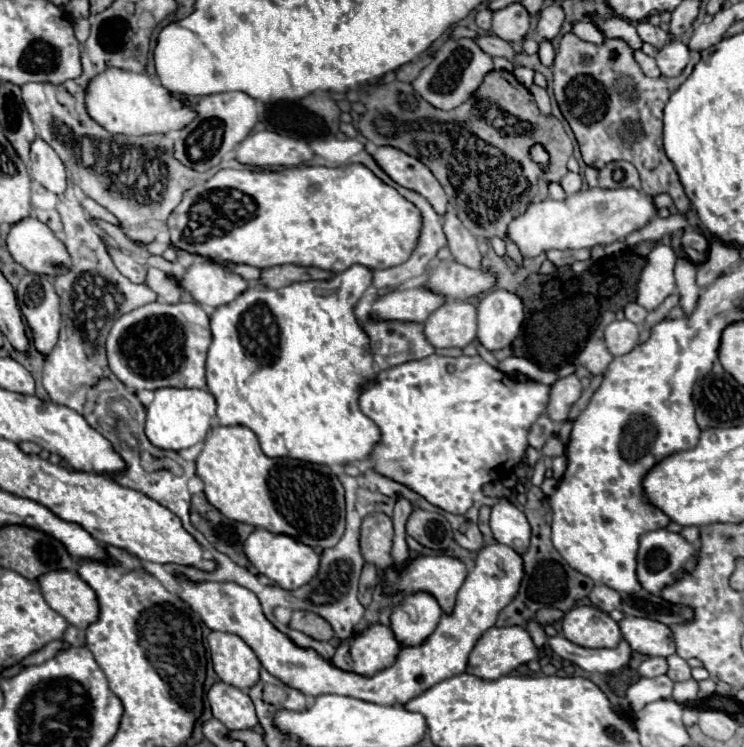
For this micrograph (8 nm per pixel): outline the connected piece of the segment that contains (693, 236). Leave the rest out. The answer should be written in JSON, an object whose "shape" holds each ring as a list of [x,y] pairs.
{"shape":[[[687,229],[683,235],[681,235],[681,245],[683,247],[691,247],[699,253],[707,253],[707,247],[709,247],[709,241],[695,229]]]}

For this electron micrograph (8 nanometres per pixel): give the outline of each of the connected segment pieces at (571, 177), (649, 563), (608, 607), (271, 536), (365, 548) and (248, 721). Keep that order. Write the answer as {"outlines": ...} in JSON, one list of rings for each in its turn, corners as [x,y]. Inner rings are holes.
{"outlines":[[[[567,173],[561,181],[559,181],[559,185],[565,189],[565,193],[577,193],[577,191],[581,191],[581,177],[579,177],[579,173]]],[[[657,529],[641,535],[639,539],[639,551],[637,551],[637,579],[645,591],[651,591],[653,595],[661,593],[663,587],[675,583],[679,575],[685,575],[687,571],[693,571],[699,561],[699,549],[689,543],[681,533],[671,533],[667,529]]],[[[595,585],[595,587],[591,589],[589,601],[591,601],[591,605],[595,605],[595,607],[599,607],[601,611],[609,613],[609,611],[613,611],[613,609],[619,607],[621,595],[619,595],[615,589],[607,587],[607,585]]],[[[255,529],[249,537],[247,537],[247,543],[243,543],[243,553],[245,557],[249,559],[249,563],[265,577],[269,577],[273,583],[277,583],[281,589],[299,589],[301,585],[309,583],[317,569],[319,569],[319,555],[295,541],[293,537],[289,535],[275,535],[275,533],[269,533],[267,529]]],[[[371,513],[361,523],[361,553],[367,563],[385,569],[393,563],[393,523],[385,513]]],[[[219,681],[207,691],[207,699],[213,717],[219,719],[229,731],[253,729],[257,725],[255,707],[245,691]]]]}

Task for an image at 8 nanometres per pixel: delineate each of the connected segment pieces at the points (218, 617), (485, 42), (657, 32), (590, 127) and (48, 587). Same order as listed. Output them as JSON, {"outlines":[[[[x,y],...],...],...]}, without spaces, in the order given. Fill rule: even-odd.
{"outlines":[[[[499,543],[483,547],[465,583],[461,585],[457,593],[457,603],[455,603],[453,613],[451,615],[443,613],[437,629],[421,647],[401,649],[397,655],[397,661],[391,667],[375,673],[373,677],[361,677],[357,673],[341,671],[333,667],[329,661],[321,659],[315,651],[293,645],[281,631],[277,631],[267,621],[267,617],[261,611],[261,603],[257,595],[237,583],[189,581],[185,575],[175,575],[175,581],[181,587],[179,597],[185,603],[189,603],[193,611],[201,615],[203,623],[211,631],[225,631],[225,633],[239,635],[253,649],[261,665],[271,675],[275,675],[289,687],[303,691],[307,697],[317,697],[321,693],[337,693],[337,695],[347,695],[347,697],[355,697],[355,699],[363,699],[363,701],[379,703],[379,705],[395,705],[395,703],[403,705],[415,695],[433,687],[435,683],[465,671],[467,657],[473,645],[477,643],[481,633],[485,633],[489,627],[495,625],[497,613],[513,601],[513,597],[517,595],[521,577],[523,577],[523,561],[511,547],[499,545]]],[[[479,35],[473,39],[487,55],[491,57],[505,57],[505,59],[513,59],[515,57],[515,51],[511,49],[511,43],[495,37],[495,35]]],[[[639,21],[639,23],[635,25],[635,29],[637,29],[639,37],[641,37],[645,43],[655,45],[657,49],[663,49],[663,47],[665,47],[665,43],[667,43],[667,33],[665,33],[661,27],[651,25],[649,21]]],[[[565,33],[561,37],[559,51],[557,51],[555,61],[551,65],[553,93],[555,93],[555,99],[561,107],[561,113],[565,115],[565,119],[569,121],[569,125],[571,125],[575,137],[577,137],[583,161],[587,165],[595,167],[595,169],[605,167],[605,163],[619,161],[619,159],[631,161],[631,163],[637,165],[637,171],[641,175],[641,183],[643,183],[645,193],[649,193],[649,195],[667,193],[667,195],[673,197],[675,207],[679,211],[687,211],[689,209],[689,199],[683,191],[683,185],[677,183],[677,171],[675,171],[673,163],[667,159],[667,155],[663,151],[663,109],[665,109],[671,93],[677,91],[677,87],[691,75],[699,57],[701,55],[697,51],[693,51],[687,67],[683,69],[683,73],[679,77],[651,79],[639,69],[639,65],[633,59],[633,49],[625,41],[605,39],[601,45],[593,45],[593,43],[581,41],[573,33]]],[[[47,571],[39,575],[37,583],[47,605],[63,615],[67,623],[85,629],[89,623],[97,621],[97,597],[77,571]]]]}

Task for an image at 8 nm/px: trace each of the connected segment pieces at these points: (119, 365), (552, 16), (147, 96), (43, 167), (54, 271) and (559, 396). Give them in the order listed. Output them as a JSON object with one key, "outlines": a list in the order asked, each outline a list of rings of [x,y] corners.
{"outlines":[[[[149,303],[115,321],[107,337],[107,359],[115,377],[127,387],[151,391],[161,387],[205,389],[205,359],[209,345],[209,315],[197,303]]],[[[549,5],[539,15],[541,17],[539,17],[539,23],[537,23],[537,37],[541,41],[553,39],[559,33],[559,29],[563,25],[563,19],[565,19],[565,13],[563,13],[561,5]]],[[[107,69],[87,87],[87,111],[89,115],[111,133],[121,135],[151,135],[151,133],[169,133],[179,131],[195,119],[195,109],[181,101],[179,107],[173,105],[175,97],[159,81],[143,73],[131,73],[123,69]]],[[[35,137],[29,153],[29,175],[53,193],[63,193],[67,187],[65,167],[59,155],[41,137]]],[[[37,217],[11,225],[7,245],[13,259],[29,273],[59,275],[71,267],[71,255],[65,245]]],[[[569,375],[569,377],[561,377],[557,383],[551,385],[551,397],[549,397],[549,407],[547,407],[547,415],[557,421],[563,423],[569,415],[571,405],[581,397],[581,381],[577,375]]]]}

